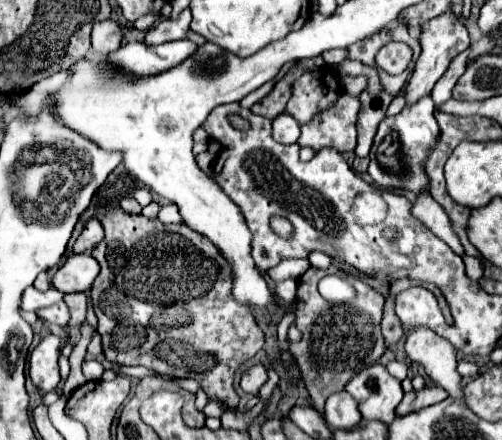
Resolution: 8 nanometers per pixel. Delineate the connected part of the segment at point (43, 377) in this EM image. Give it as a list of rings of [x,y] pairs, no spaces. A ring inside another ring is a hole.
[[[54,333],[46,335],[30,353],[28,375],[32,383],[44,393],[54,391],[56,385],[60,383],[58,357],[60,357],[60,337]]]

